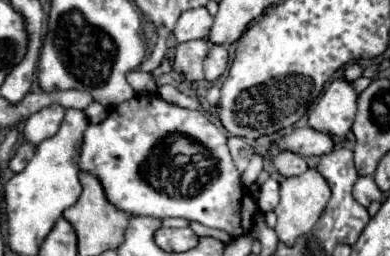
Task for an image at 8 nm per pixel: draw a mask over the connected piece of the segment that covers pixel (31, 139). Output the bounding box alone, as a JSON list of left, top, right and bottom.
[23,104,65,146]

